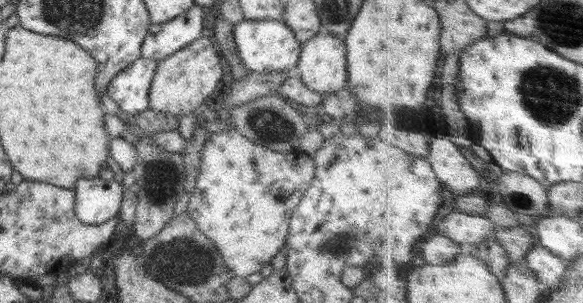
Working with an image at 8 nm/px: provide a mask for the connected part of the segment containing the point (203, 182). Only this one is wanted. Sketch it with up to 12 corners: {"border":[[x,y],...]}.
{"border":[[209,134],[190,193],[235,277],[286,244],[303,152]]}

